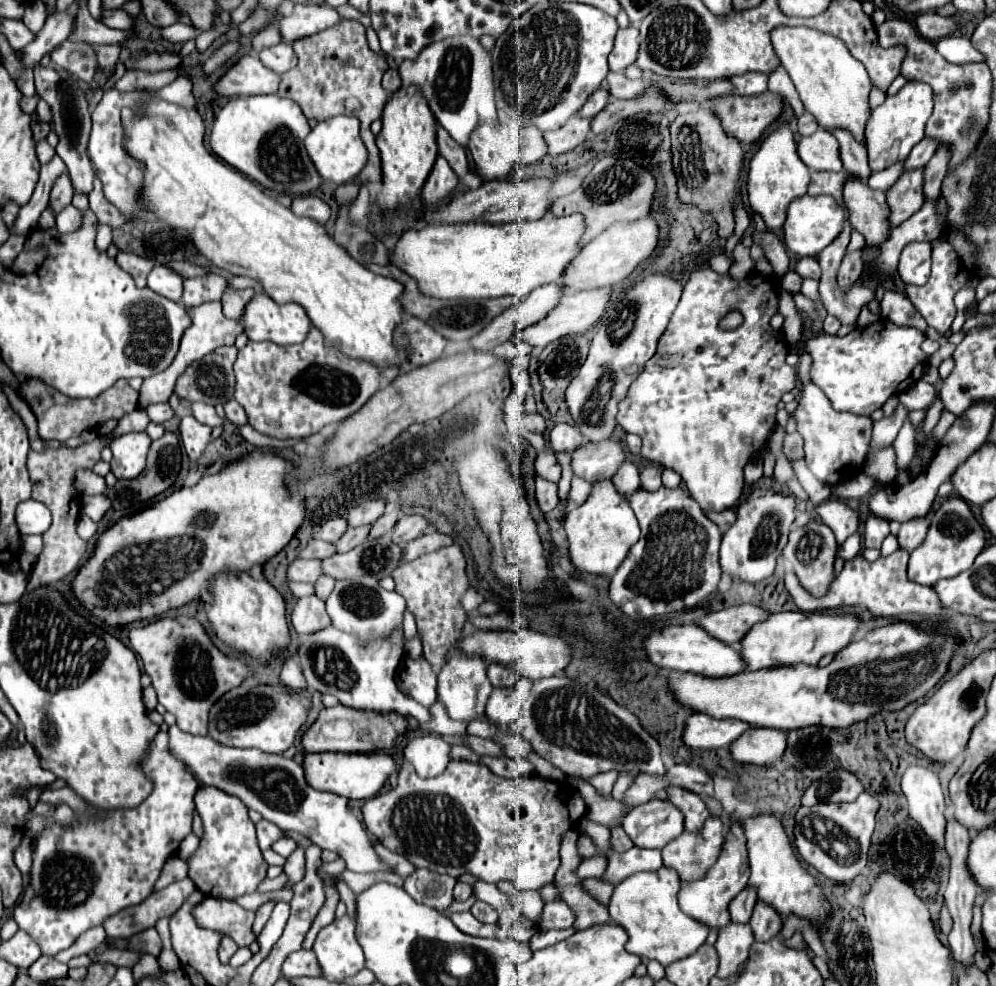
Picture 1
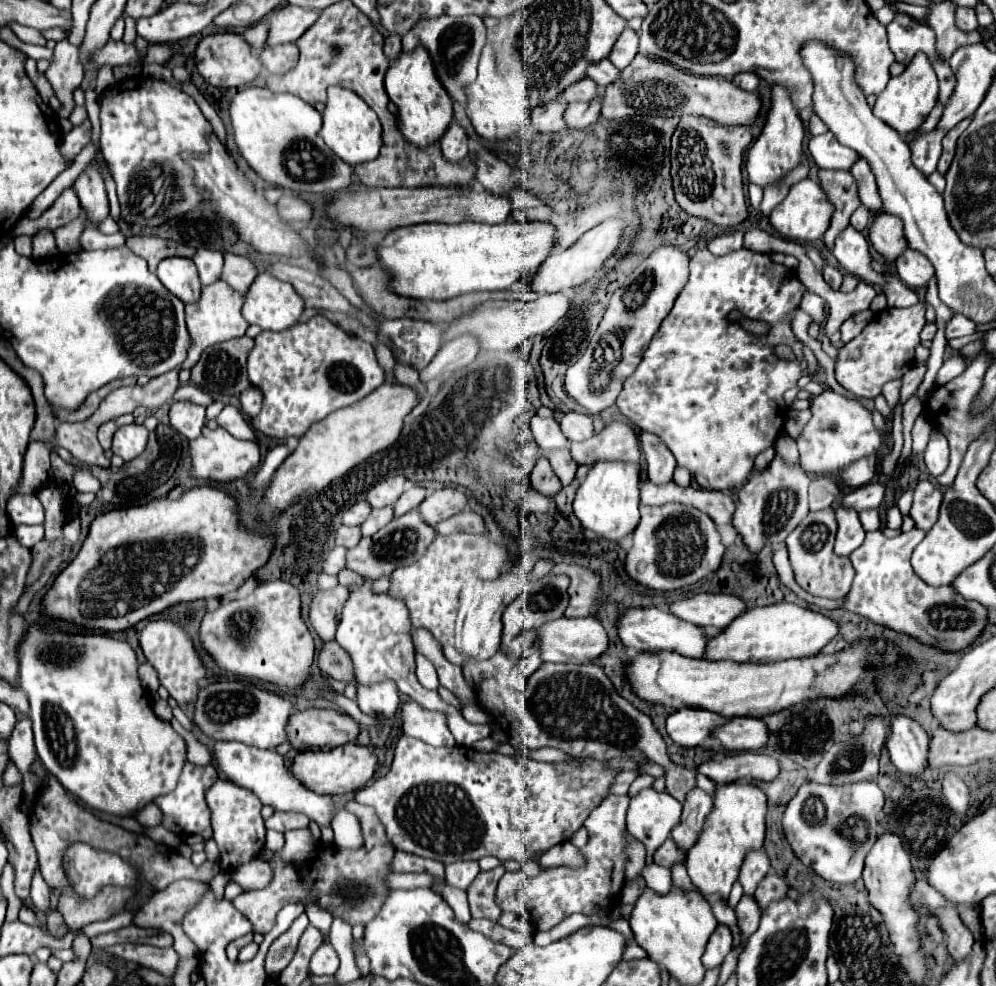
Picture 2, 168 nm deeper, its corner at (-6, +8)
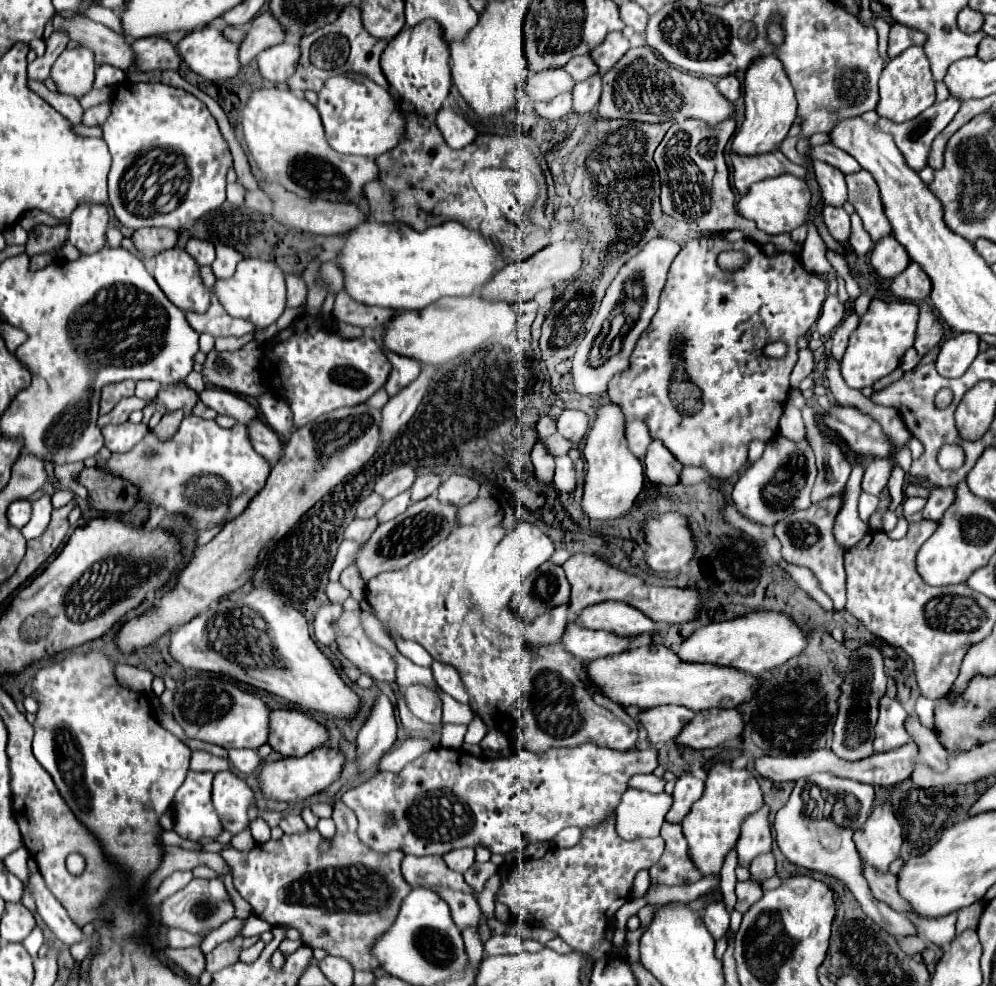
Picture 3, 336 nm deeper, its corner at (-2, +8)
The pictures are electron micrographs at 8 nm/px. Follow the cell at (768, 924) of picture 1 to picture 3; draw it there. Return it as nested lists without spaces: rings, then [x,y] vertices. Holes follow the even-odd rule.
[[[768,852],[768,854],[760,854],[760,858],[754,858],[752,864],[750,864],[752,880],[754,880],[754,882],[762,882],[762,880],[774,876],[774,874],[776,874],[774,868],[776,868],[776,862],[774,862],[772,852]]]

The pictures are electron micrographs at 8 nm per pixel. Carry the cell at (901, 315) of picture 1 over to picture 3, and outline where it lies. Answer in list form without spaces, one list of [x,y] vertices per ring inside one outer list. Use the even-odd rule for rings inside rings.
[[[824,204],[824,222],[830,234],[834,236],[834,240],[844,242],[850,238],[850,216],[846,214],[844,208]]]

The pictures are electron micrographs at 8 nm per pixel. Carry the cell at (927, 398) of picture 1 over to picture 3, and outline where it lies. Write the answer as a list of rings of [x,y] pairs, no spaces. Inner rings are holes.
[[[954,334],[942,344],[936,360],[936,370],[944,378],[962,376],[978,354],[980,338],[976,334]]]

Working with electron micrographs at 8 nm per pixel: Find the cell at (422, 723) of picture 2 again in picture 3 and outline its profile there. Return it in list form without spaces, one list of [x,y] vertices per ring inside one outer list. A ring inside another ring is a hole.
[[[410,684],[402,688],[402,696],[406,700],[408,710],[424,722],[438,724],[442,722],[442,700],[436,690],[424,684]]]

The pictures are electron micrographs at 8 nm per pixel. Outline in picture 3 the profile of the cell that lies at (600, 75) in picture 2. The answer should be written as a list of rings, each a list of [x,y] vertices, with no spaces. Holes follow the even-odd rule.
[[[590,56],[572,58],[572,60],[564,66],[564,70],[568,70],[568,74],[570,74],[576,82],[586,80],[586,78],[590,78],[590,76],[594,76],[594,74],[598,72],[598,68],[596,68],[596,64],[592,62]]]

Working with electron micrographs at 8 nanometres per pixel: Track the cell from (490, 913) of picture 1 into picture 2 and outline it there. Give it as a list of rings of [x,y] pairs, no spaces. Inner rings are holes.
[[[502,866],[488,872],[480,872],[472,886],[468,888],[468,904],[474,918],[498,920],[500,906],[496,904],[496,886],[504,872],[506,870]]]

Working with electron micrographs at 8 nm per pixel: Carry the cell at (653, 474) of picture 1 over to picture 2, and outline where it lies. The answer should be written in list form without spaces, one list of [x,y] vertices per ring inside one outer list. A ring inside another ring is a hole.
[[[640,432],[638,438],[640,438],[640,448],[648,462],[648,478],[654,484],[670,482],[676,468],[676,460],[672,452],[660,442],[660,438],[656,438],[650,432]]]

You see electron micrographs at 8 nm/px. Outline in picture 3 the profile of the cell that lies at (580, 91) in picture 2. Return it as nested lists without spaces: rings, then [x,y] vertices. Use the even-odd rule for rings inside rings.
[[[540,70],[532,72],[522,82],[522,92],[532,100],[550,100],[560,92],[570,92],[574,88],[574,80],[568,78],[568,74],[560,70]]]

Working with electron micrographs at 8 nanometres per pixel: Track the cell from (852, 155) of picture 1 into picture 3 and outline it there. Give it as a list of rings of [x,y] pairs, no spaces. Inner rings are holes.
[[[860,170],[856,174],[846,176],[846,182],[848,182],[848,202],[860,214],[872,242],[876,244],[882,238],[892,236],[892,226],[884,214],[880,190],[872,174],[868,174],[866,170]]]

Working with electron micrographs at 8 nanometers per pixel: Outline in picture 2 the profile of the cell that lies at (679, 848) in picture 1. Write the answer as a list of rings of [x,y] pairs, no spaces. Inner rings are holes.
[[[694,788],[688,794],[688,800],[682,812],[682,822],[672,830],[672,840],[682,852],[690,850],[698,842],[700,830],[706,822],[706,816],[712,812],[712,806],[714,806],[714,800],[700,788]]]

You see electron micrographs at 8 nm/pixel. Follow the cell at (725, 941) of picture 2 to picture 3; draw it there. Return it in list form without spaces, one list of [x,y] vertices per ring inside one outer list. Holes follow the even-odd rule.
[[[722,900],[708,904],[708,908],[704,910],[704,924],[708,932],[714,936],[714,940],[720,940],[726,934],[728,922],[730,922],[730,914]]]

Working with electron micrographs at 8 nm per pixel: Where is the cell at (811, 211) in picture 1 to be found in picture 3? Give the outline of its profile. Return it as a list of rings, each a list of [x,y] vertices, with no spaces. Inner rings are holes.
[[[790,174],[752,184],[748,188],[748,194],[744,194],[736,204],[736,212],[748,220],[754,220],[756,226],[766,234],[792,232],[796,226],[804,224],[808,210],[810,210],[810,190],[804,180]]]

